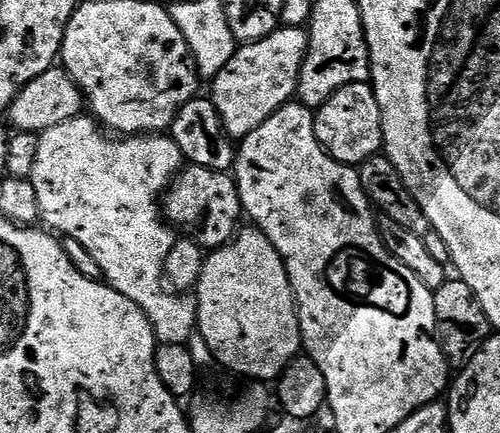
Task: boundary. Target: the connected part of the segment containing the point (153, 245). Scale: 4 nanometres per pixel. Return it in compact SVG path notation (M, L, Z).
M79 114L40 133L36 166L32 166L32 174L28 177L36 190L36 202L40 202L41 223L59 237L76 238L76 242L88 246L88 254L92 254L100 265L102 280L144 310L158 344L189 345L190 337L195 335L198 327L197 299L190 294L175 294L164 287L166 259L174 245L176 232L164 219L159 201L183 167L184 157L173 135L143 134L119 138L89 115Z

